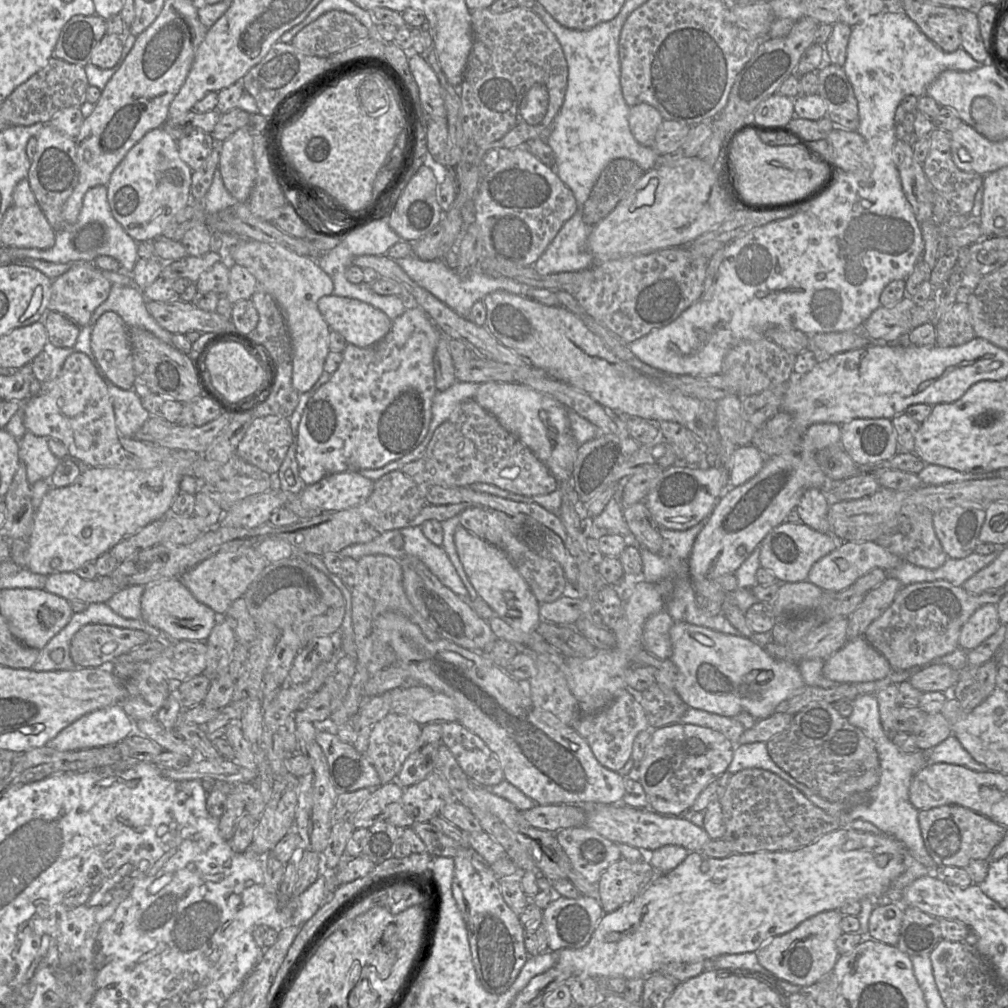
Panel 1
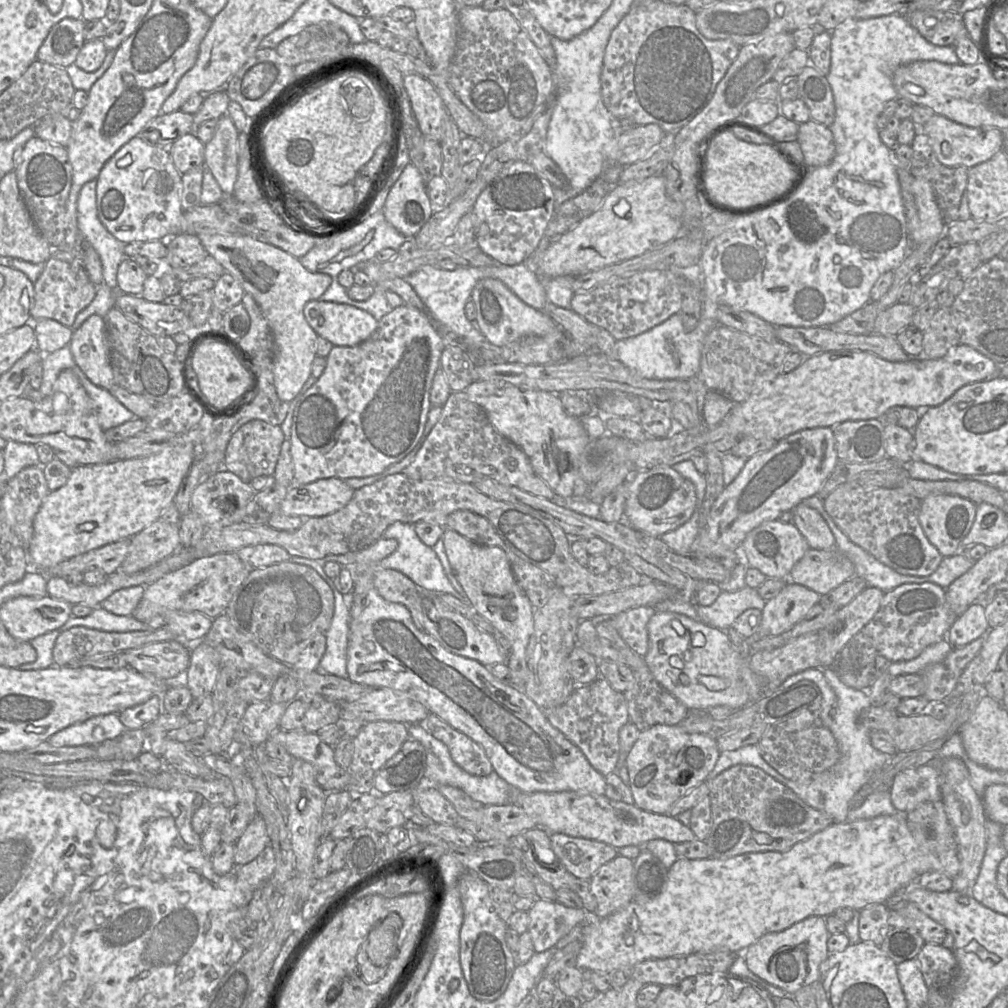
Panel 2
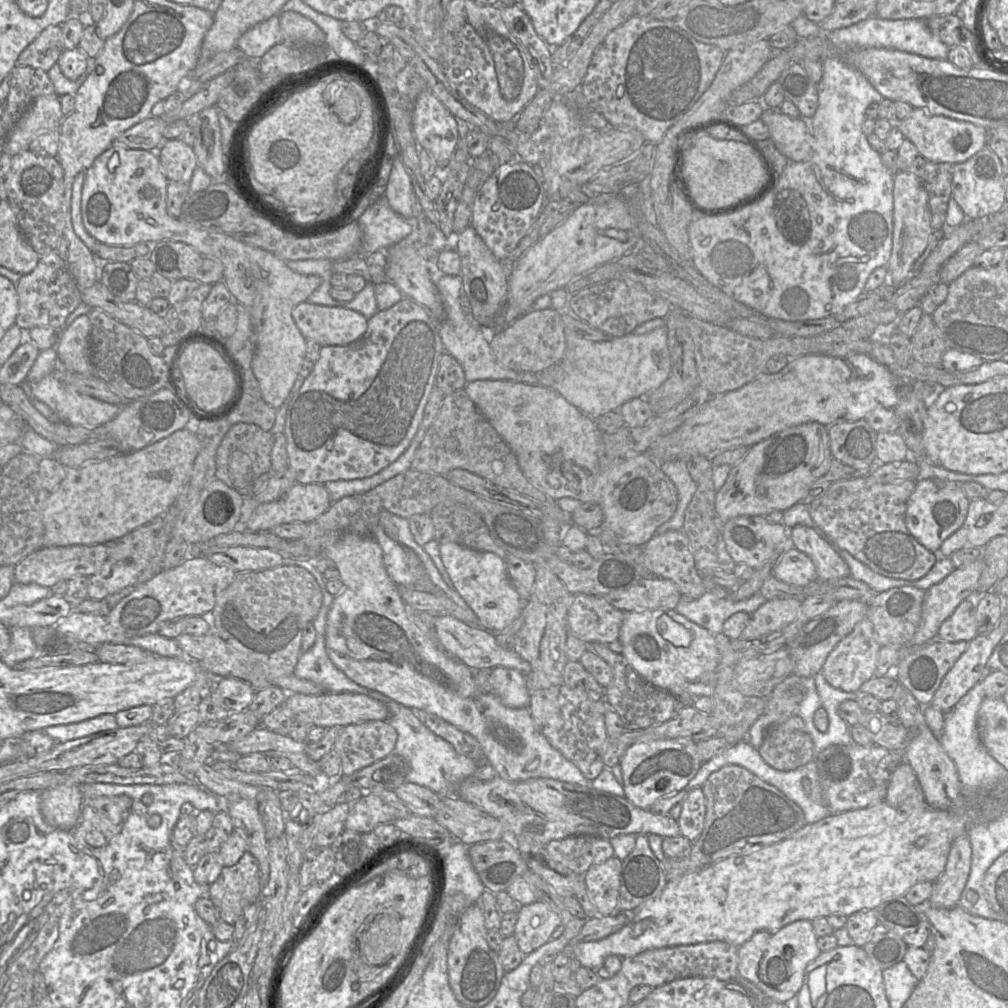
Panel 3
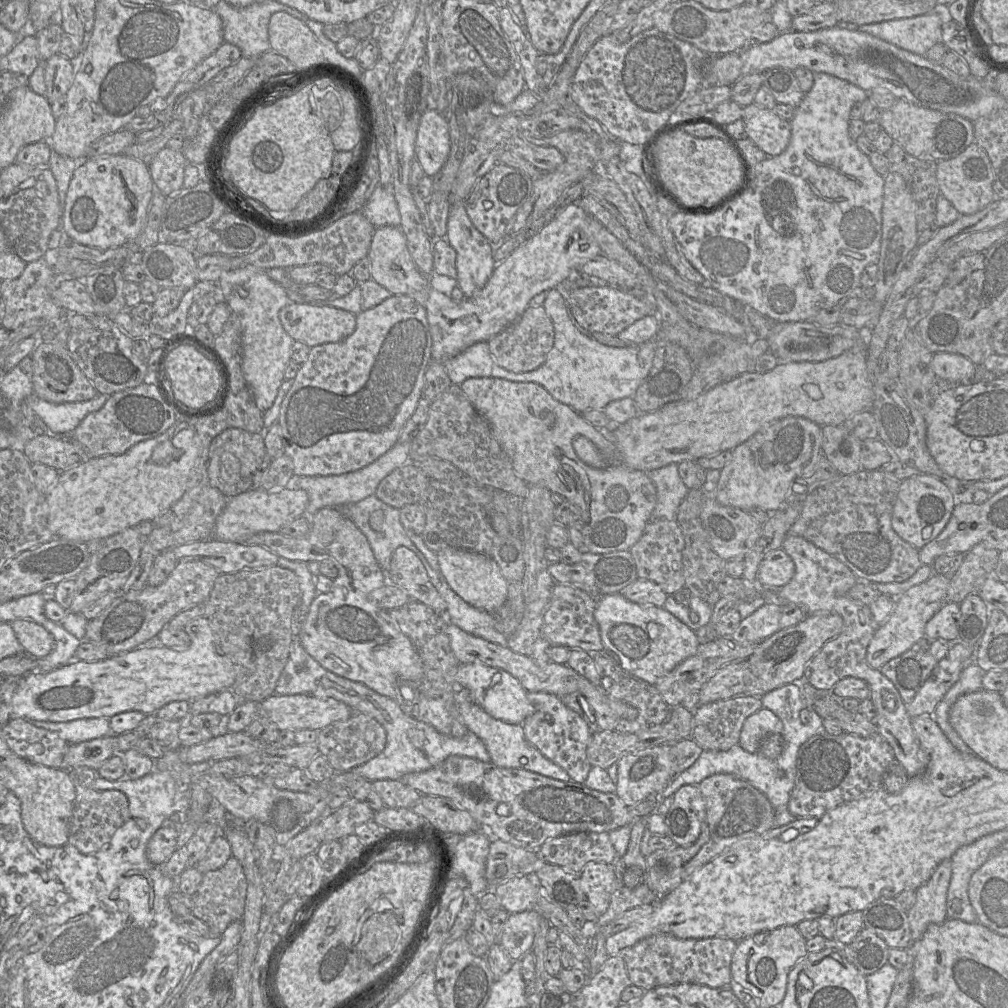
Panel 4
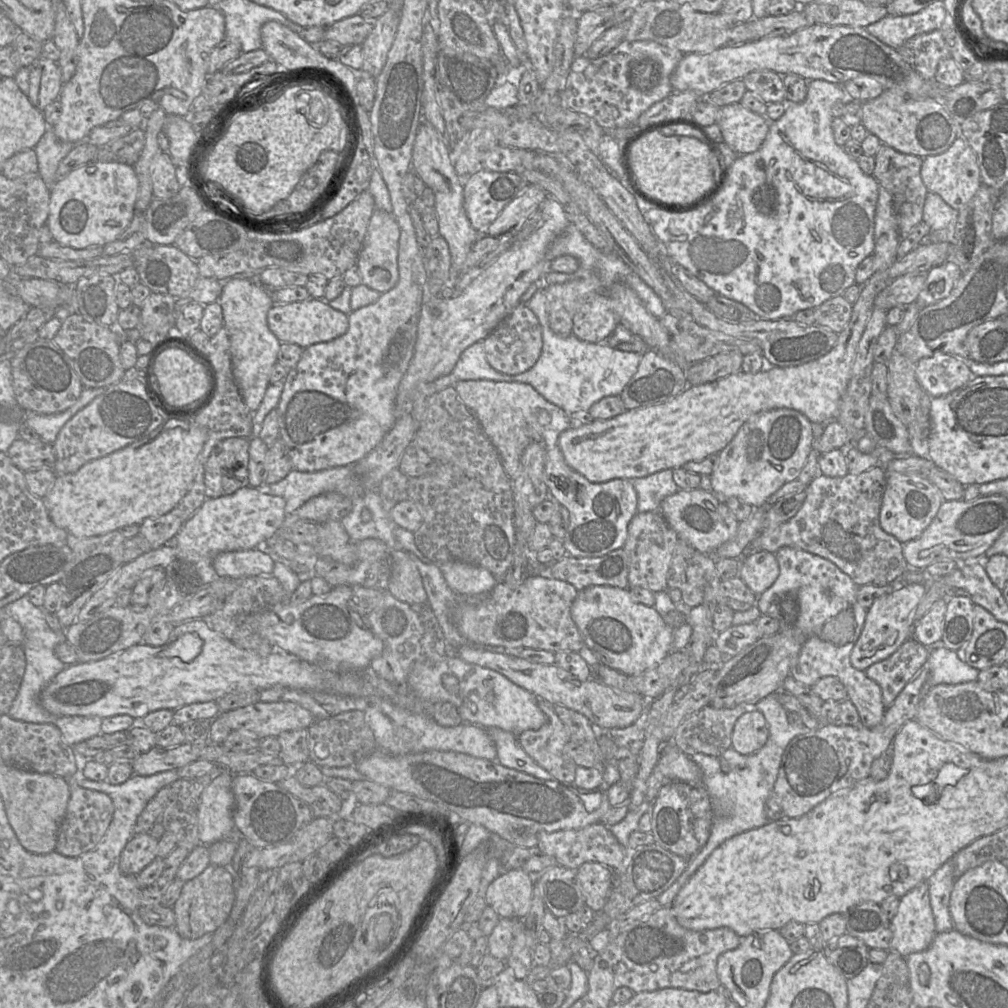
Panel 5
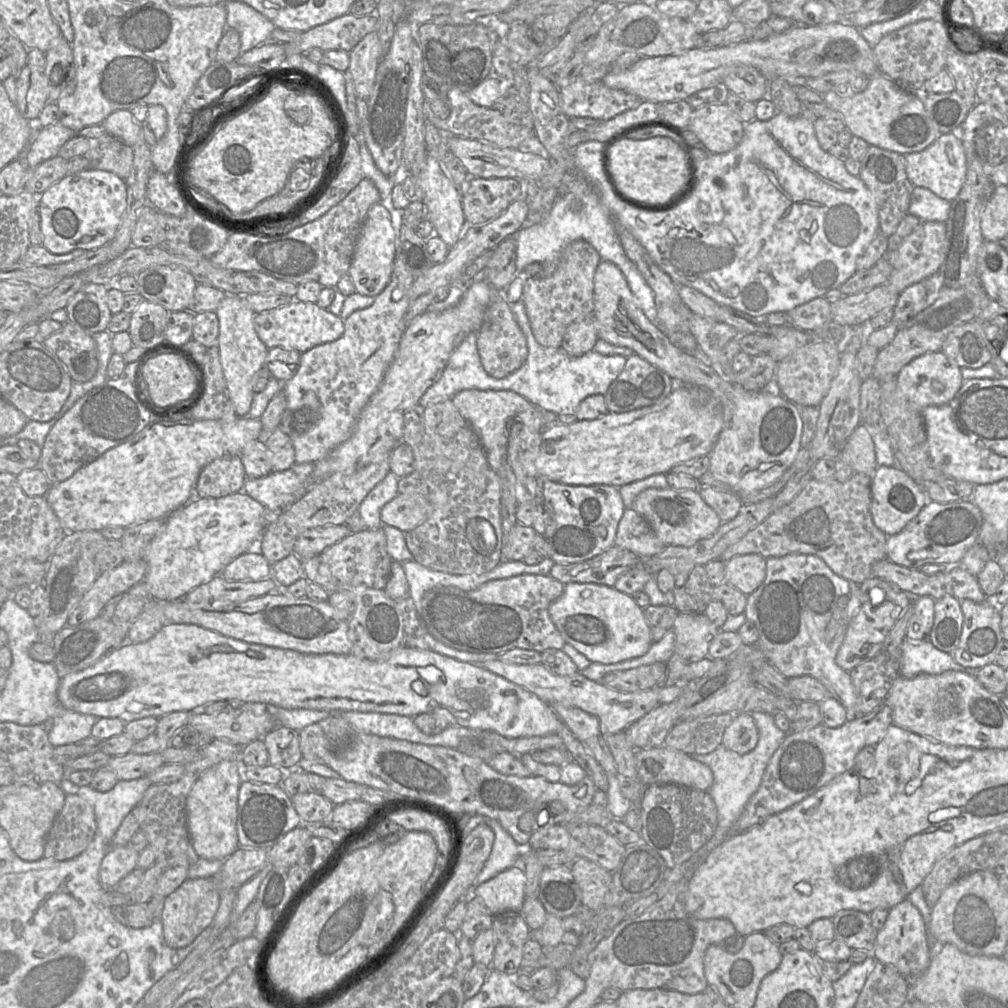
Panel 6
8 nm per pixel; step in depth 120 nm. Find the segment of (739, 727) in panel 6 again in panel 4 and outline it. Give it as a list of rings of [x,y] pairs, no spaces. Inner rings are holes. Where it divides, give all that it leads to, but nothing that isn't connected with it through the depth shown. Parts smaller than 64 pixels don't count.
[[[763,707],[744,721],[739,745],[750,753],[757,753],[767,736],[781,733],[782,730],[781,719],[774,712]]]

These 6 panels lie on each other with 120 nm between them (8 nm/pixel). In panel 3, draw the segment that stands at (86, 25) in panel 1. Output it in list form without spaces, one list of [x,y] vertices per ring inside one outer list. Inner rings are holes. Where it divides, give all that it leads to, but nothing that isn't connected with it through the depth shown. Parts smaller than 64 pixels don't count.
[[[59,25],[48,26],[20,53],[16,65],[47,72],[57,64],[62,52],[62,32]]]

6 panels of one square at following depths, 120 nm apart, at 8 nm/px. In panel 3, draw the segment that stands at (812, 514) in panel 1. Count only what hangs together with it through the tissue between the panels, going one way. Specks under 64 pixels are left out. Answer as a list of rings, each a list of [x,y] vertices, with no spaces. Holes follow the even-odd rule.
[[[798,525],[790,530],[792,545],[814,563],[818,580],[827,581],[850,576],[850,571],[831,542],[817,529]]]

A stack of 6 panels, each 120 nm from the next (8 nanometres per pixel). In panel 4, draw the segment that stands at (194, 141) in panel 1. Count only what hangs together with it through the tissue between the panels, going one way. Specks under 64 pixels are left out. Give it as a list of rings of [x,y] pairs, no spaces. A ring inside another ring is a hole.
[[[163,147],[149,162],[154,186],[165,196],[183,188],[184,170],[188,164],[181,150]]]

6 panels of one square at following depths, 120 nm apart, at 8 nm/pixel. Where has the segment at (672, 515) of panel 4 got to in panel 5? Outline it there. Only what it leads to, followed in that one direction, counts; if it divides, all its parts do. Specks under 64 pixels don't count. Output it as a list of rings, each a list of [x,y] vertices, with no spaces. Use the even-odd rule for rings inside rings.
[[[671,469],[631,481],[637,492],[638,512],[659,512],[661,502],[679,490]]]

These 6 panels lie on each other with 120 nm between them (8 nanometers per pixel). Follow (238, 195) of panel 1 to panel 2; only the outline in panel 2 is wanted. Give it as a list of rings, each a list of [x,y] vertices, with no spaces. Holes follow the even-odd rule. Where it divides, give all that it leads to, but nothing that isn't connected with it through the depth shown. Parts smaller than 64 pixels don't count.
[[[223,114],[218,118],[213,138],[205,144],[204,166],[210,169],[218,185],[227,195],[233,194],[238,174],[238,136],[239,132],[231,118],[227,114]]]

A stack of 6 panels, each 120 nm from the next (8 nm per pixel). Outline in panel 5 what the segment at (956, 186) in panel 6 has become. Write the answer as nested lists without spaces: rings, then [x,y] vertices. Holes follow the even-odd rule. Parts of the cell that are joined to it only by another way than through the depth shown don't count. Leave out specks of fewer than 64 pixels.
[[[963,137],[957,138],[946,152],[923,158],[921,178],[928,191],[938,194],[955,210],[967,204],[982,184],[977,156]]]

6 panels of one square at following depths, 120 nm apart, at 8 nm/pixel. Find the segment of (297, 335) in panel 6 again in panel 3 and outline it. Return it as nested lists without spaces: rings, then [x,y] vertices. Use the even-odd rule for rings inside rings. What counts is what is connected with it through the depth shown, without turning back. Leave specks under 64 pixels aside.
[[[302,302],[292,310],[302,335],[321,346],[348,345],[363,336],[368,320],[358,311]]]

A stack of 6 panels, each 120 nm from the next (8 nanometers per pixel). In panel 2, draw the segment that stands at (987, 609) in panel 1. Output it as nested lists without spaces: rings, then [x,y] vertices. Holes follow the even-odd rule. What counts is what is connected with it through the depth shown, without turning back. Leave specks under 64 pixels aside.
[[[973,603],[956,618],[945,639],[953,647],[961,647],[980,637],[984,637],[989,630],[985,607]]]

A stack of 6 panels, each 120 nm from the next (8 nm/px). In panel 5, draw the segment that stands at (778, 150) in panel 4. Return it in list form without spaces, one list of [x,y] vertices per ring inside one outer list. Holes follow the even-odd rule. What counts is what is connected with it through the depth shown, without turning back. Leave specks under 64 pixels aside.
[[[740,103],[720,107],[717,124],[723,142],[739,155],[757,151],[770,127],[766,116],[756,114]]]

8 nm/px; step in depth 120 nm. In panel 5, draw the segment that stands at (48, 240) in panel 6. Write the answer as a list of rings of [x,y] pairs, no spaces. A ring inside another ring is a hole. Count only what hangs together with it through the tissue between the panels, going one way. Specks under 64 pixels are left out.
[[[91,161],[60,178],[50,188],[47,226],[54,241],[83,249],[104,246],[115,240],[130,224],[138,193],[133,165],[116,161]]]

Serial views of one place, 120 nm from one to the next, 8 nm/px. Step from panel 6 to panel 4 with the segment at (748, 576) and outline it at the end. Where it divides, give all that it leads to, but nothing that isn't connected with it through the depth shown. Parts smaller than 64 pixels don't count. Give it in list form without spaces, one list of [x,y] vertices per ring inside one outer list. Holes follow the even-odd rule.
[[[784,549],[770,551],[759,565],[757,582],[769,590],[778,590],[795,574],[795,564]]]

